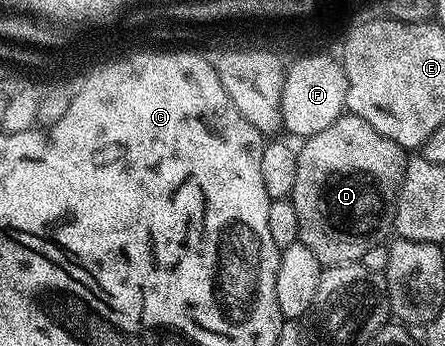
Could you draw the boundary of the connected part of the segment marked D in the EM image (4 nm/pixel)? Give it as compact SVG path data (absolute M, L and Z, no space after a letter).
M350 111L298 146L297 179L289 200L297 211L299 241L317 255L320 265L362 262L369 247L382 245L392 236L395 204L408 160L393 139Z

